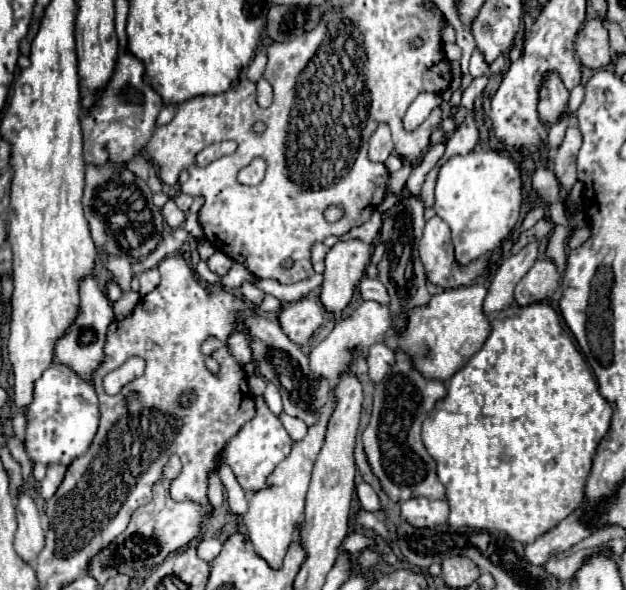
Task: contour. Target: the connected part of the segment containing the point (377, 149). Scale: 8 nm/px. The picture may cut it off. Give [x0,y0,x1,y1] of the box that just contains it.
[368,124,394,164]

